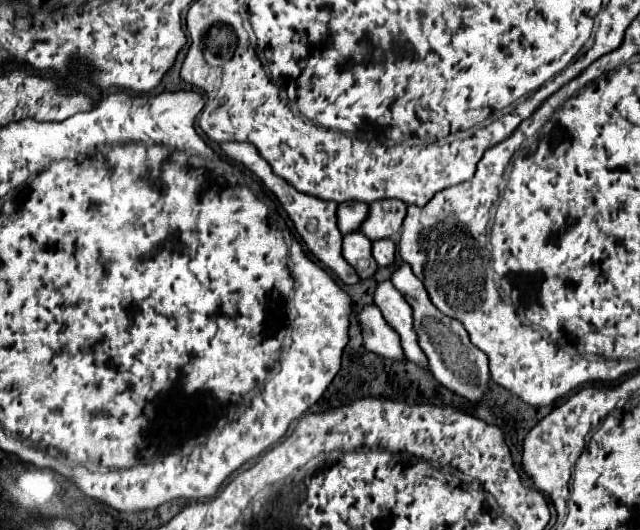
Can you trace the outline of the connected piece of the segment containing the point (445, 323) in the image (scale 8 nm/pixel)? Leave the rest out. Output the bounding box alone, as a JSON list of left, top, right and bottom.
[391,263,491,401]

